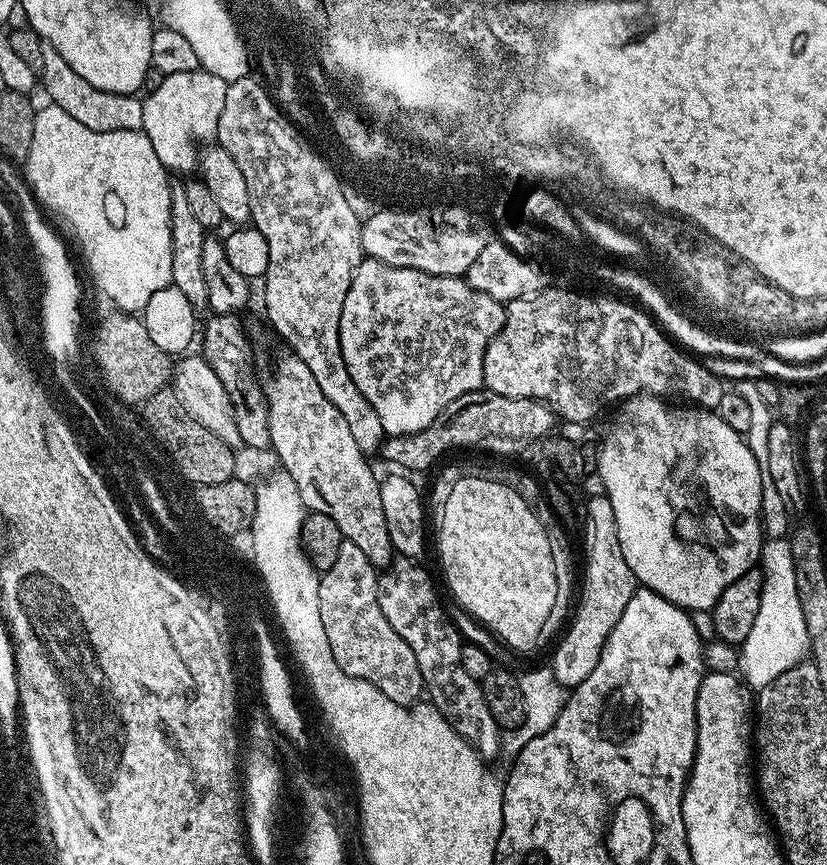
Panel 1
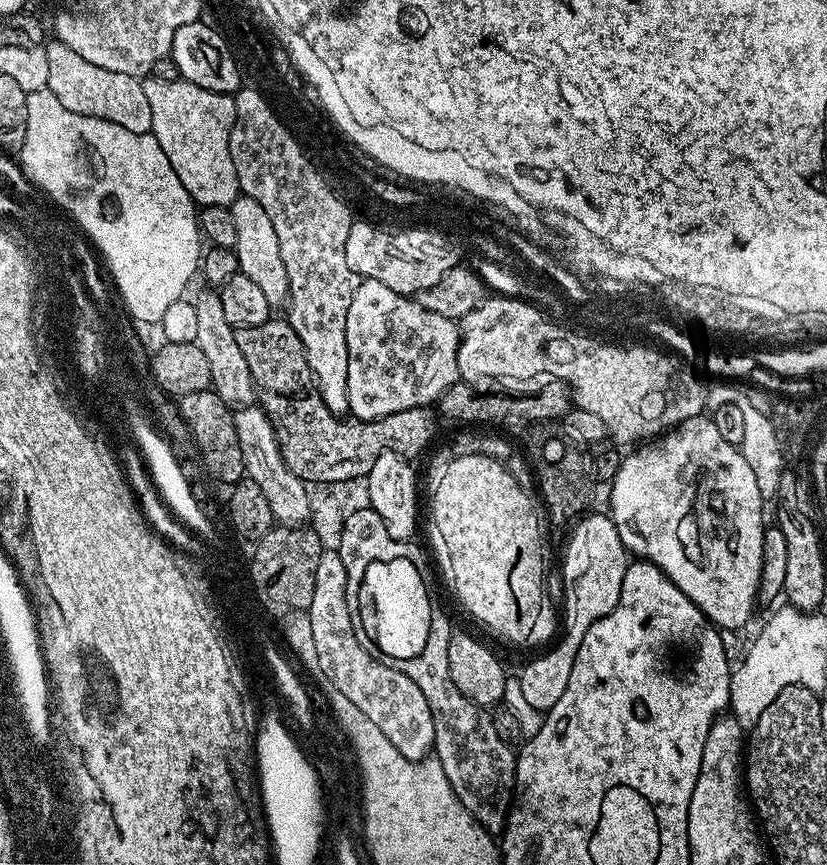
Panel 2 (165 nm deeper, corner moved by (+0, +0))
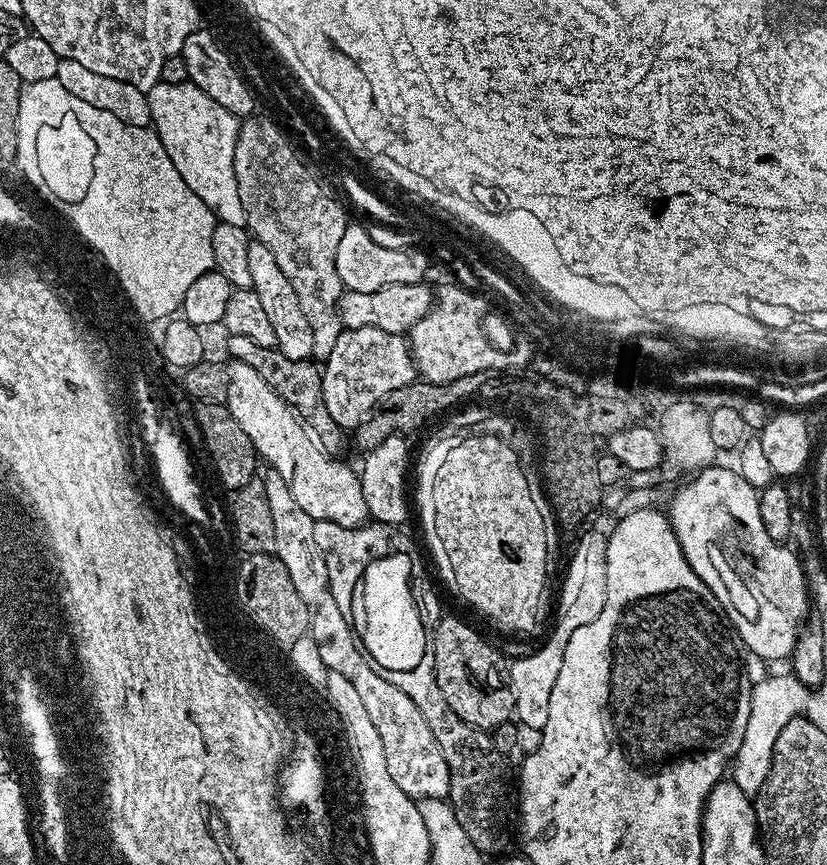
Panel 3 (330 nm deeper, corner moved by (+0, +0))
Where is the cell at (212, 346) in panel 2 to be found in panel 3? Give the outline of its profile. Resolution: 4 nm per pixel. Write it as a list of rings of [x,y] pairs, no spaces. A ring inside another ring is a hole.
[[[229,359],[226,403],[230,414],[242,426],[250,442],[254,442],[256,455],[268,463],[271,471],[282,474],[282,482],[290,486],[294,502],[314,521],[325,520],[343,528],[361,527],[369,519],[366,497],[362,494],[362,482],[357,469],[343,464],[324,447],[324,438],[276,393],[274,386],[246,362]]]

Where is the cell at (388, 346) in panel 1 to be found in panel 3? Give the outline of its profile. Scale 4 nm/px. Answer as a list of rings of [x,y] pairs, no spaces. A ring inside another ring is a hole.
[[[374,326],[344,328],[338,342],[334,345],[334,350],[330,350],[327,360],[322,364],[322,398],[326,406],[326,414],[334,418],[334,422],[340,429],[355,430],[376,409],[380,400],[386,398],[386,394],[413,383],[417,376],[412,350],[401,333],[378,330]]]

